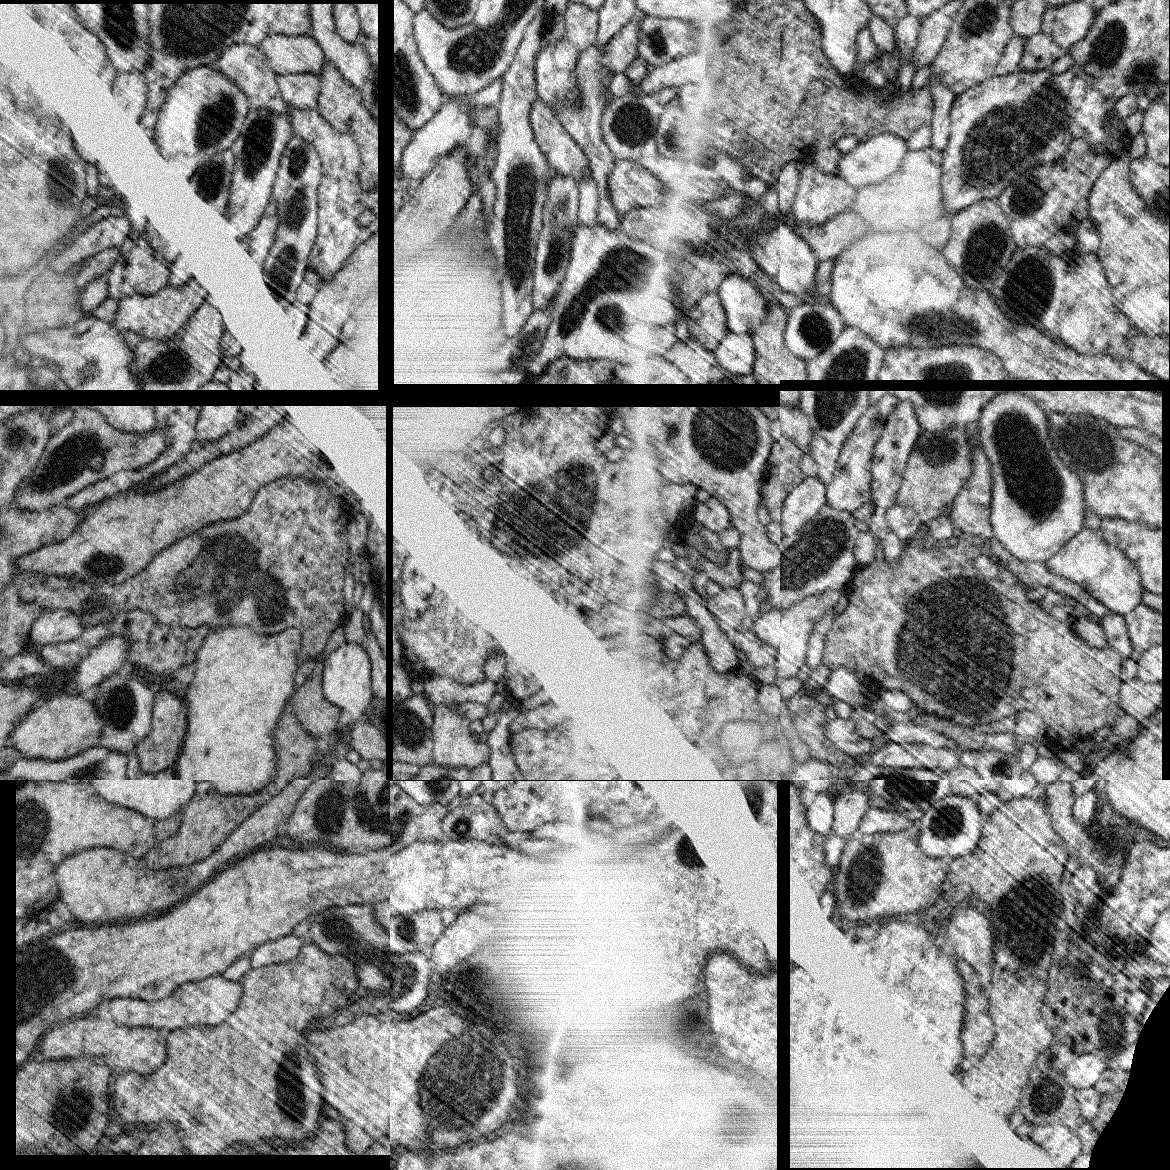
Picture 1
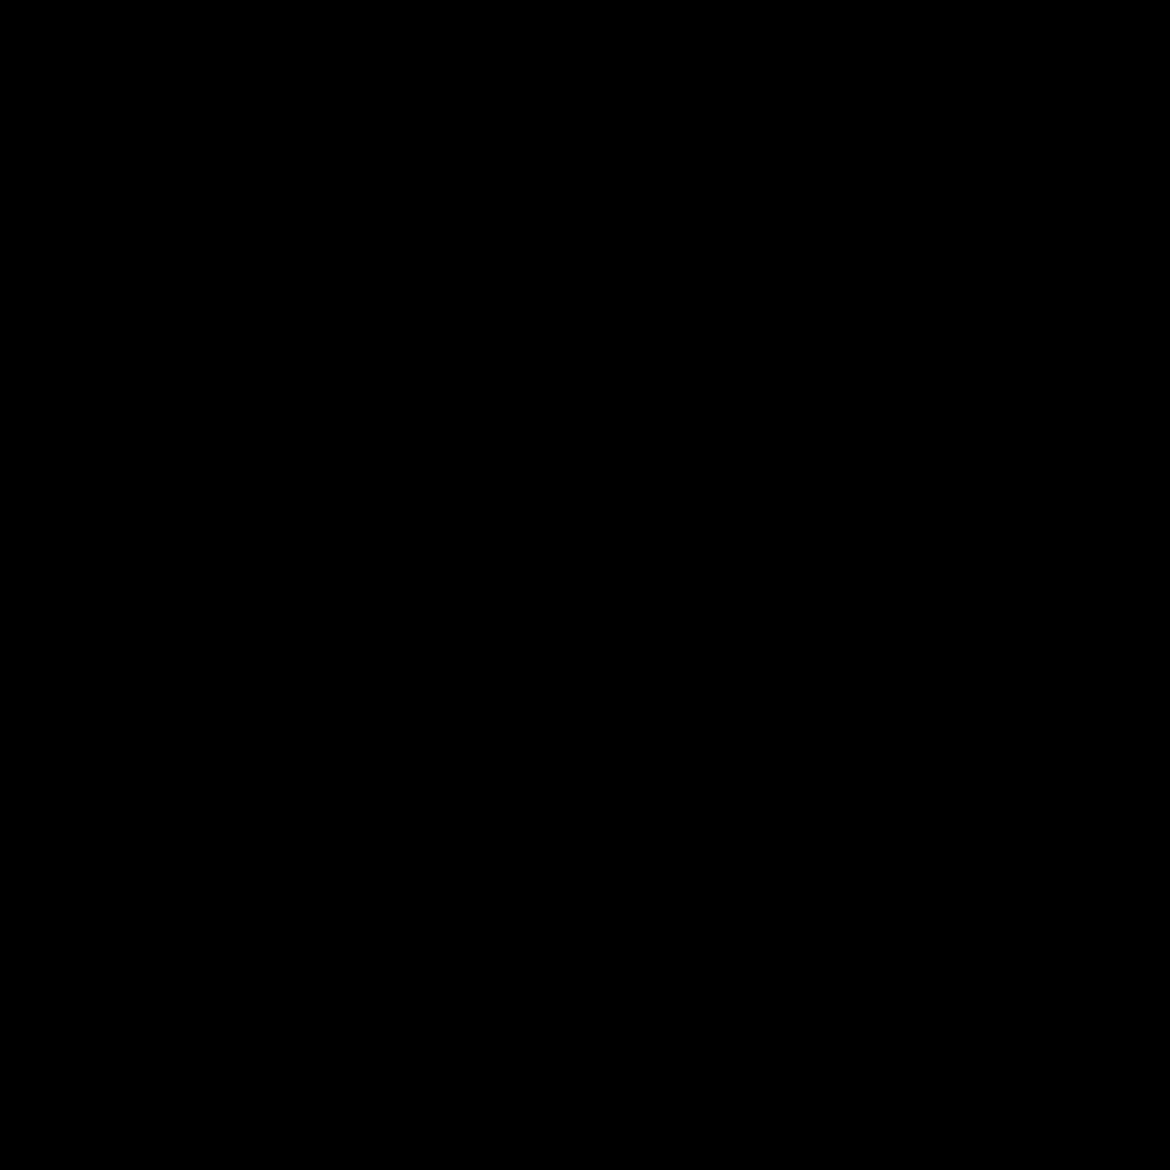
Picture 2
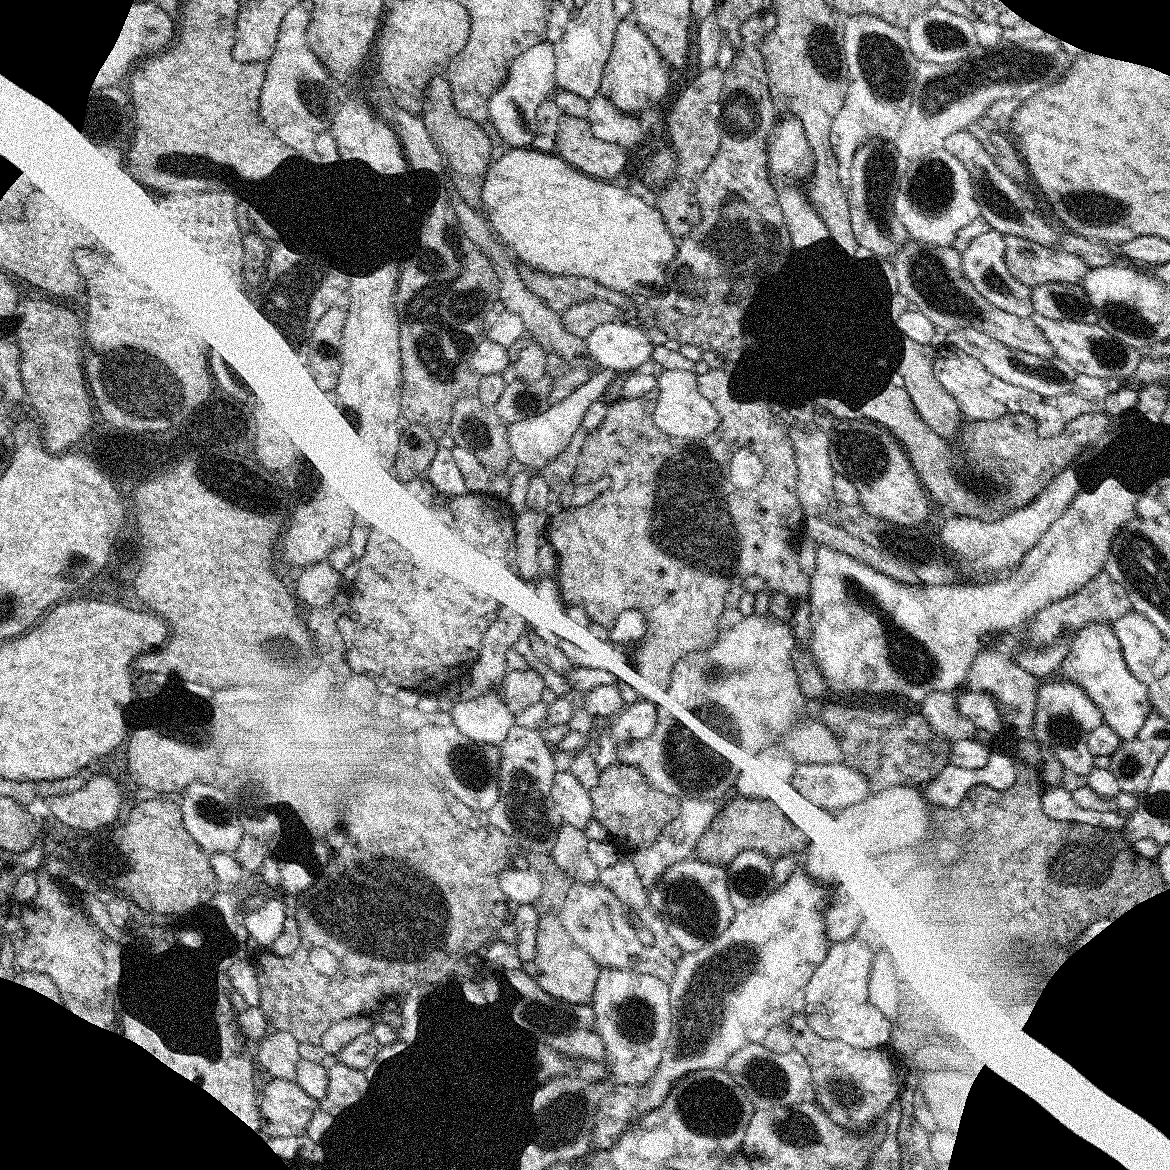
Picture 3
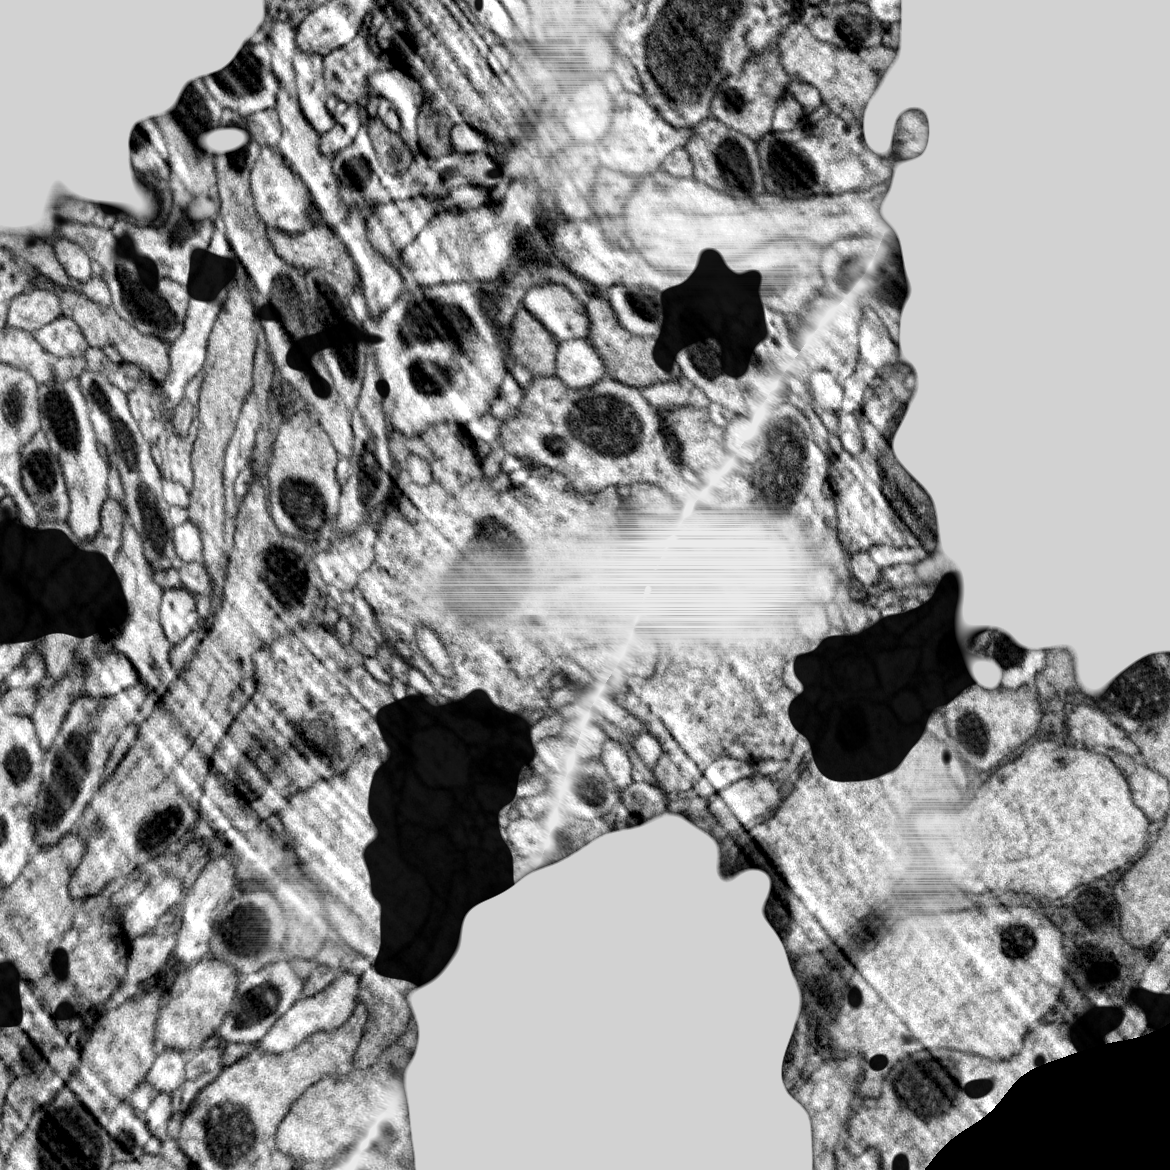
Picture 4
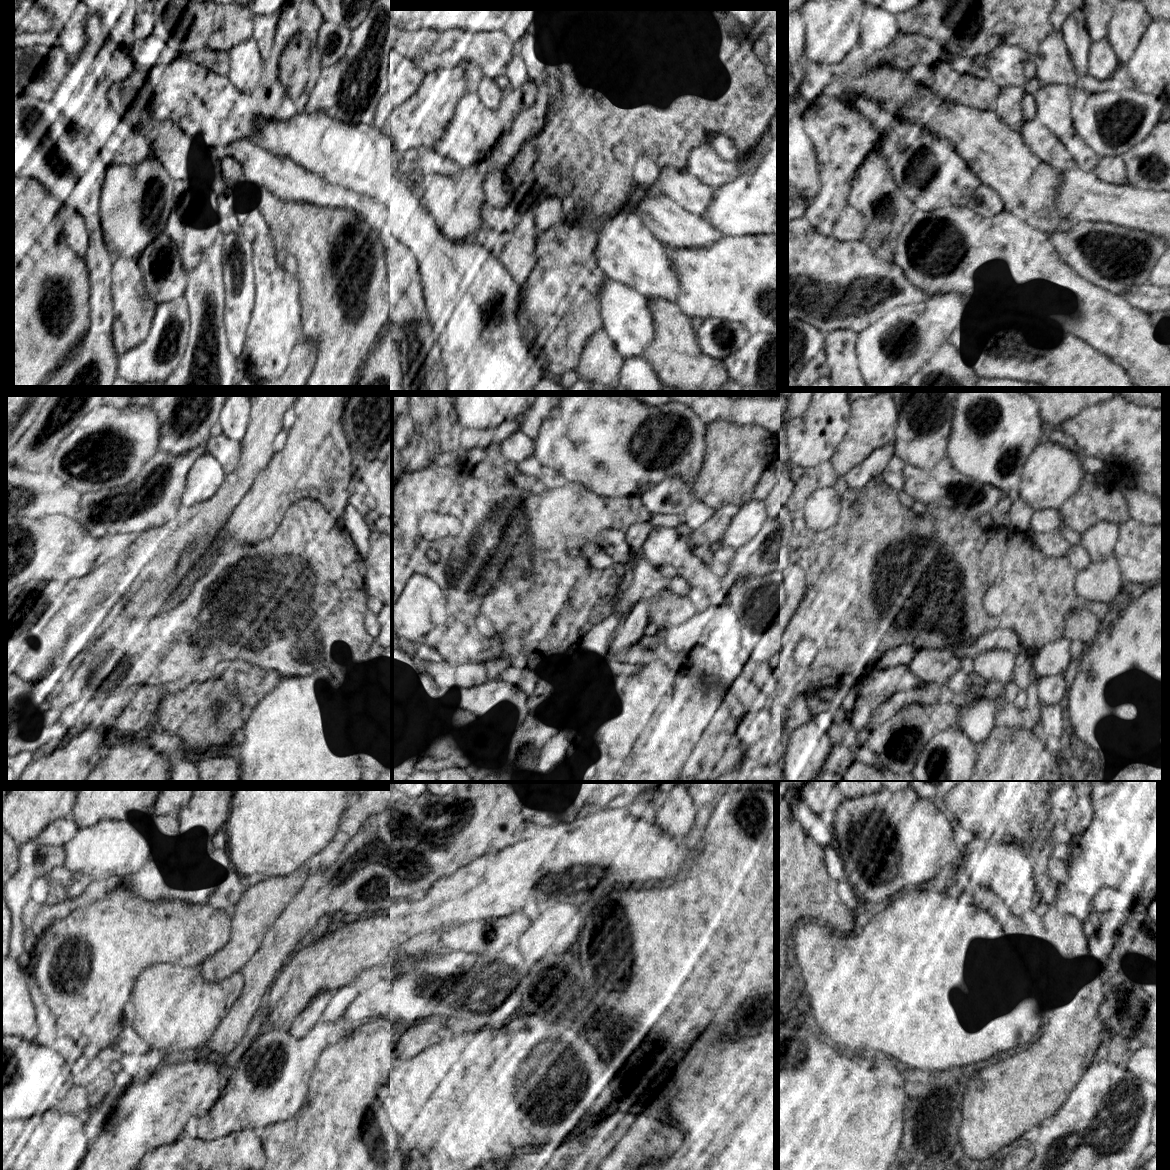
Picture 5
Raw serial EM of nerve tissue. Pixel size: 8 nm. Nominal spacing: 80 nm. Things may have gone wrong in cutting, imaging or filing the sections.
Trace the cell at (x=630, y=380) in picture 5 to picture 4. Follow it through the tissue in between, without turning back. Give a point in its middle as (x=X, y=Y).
(x=578, y=366)

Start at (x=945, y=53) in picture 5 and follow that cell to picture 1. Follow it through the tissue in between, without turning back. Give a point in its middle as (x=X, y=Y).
(x=1039, y=51)

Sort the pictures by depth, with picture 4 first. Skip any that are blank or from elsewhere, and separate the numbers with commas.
4, 1, 3, 5

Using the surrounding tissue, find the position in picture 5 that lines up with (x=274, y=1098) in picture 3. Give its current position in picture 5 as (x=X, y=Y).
(x=1144, y=566)

